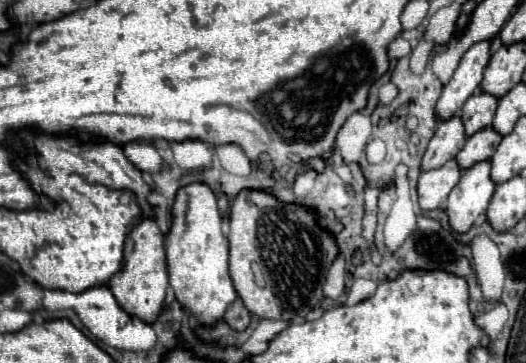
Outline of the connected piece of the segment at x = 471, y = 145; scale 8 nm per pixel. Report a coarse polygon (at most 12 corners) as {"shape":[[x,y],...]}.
{"shape":[[492,128],[470,136],[458,152],[460,170],[490,160],[502,136]]}

